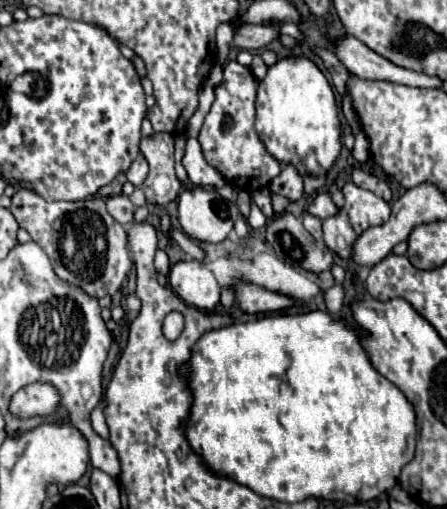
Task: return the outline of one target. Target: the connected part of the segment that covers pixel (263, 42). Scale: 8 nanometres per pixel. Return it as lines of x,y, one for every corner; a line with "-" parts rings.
244,24
236,30
234,46
242,50
262,50
270,46
274,40
280,38
276,26
258,26
258,24

